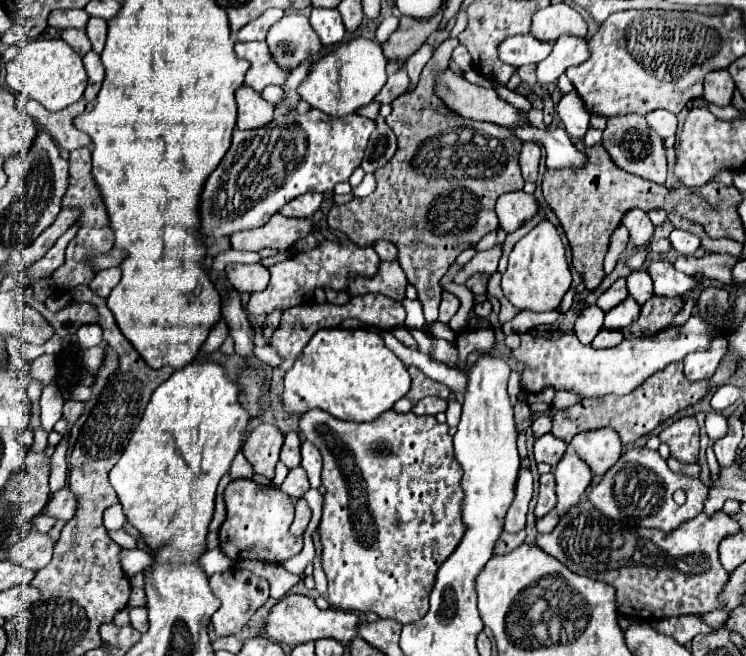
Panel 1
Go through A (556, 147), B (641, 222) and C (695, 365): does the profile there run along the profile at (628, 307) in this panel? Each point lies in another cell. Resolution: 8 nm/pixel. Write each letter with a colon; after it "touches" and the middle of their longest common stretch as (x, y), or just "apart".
A: apart
B: apart
C: apart

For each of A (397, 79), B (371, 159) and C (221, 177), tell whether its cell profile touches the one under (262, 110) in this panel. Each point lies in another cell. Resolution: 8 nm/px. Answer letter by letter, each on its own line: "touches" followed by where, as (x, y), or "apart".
A: apart
B: apart
C: touches (258, 126)

